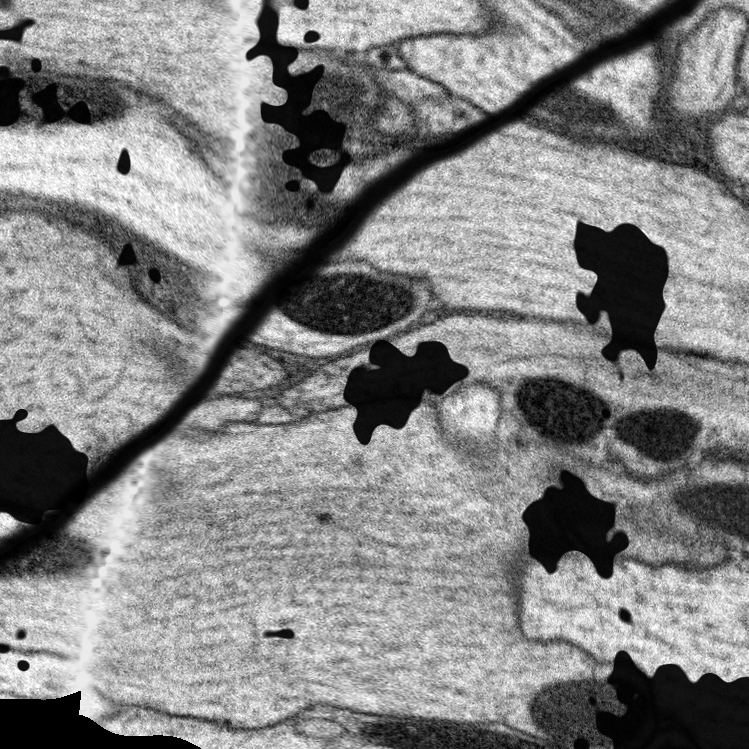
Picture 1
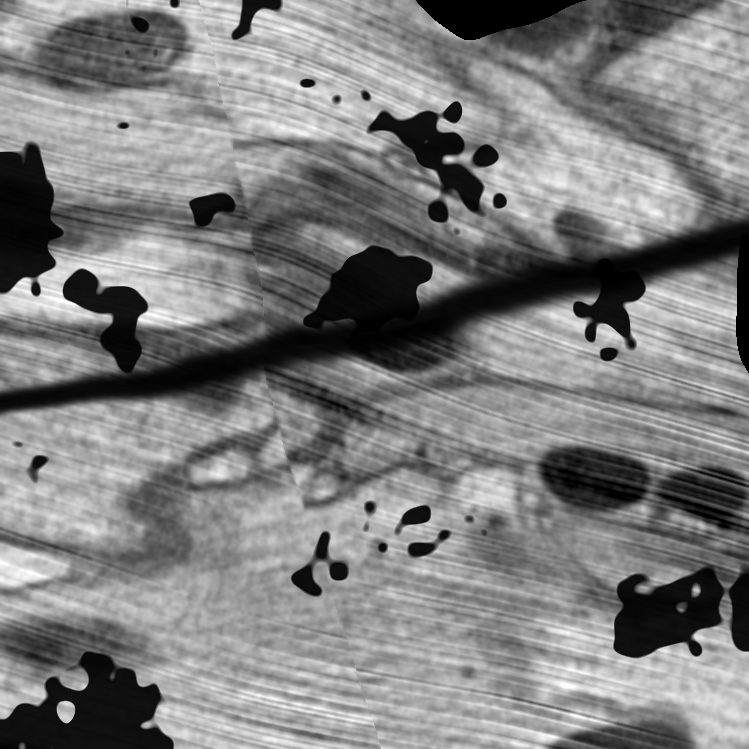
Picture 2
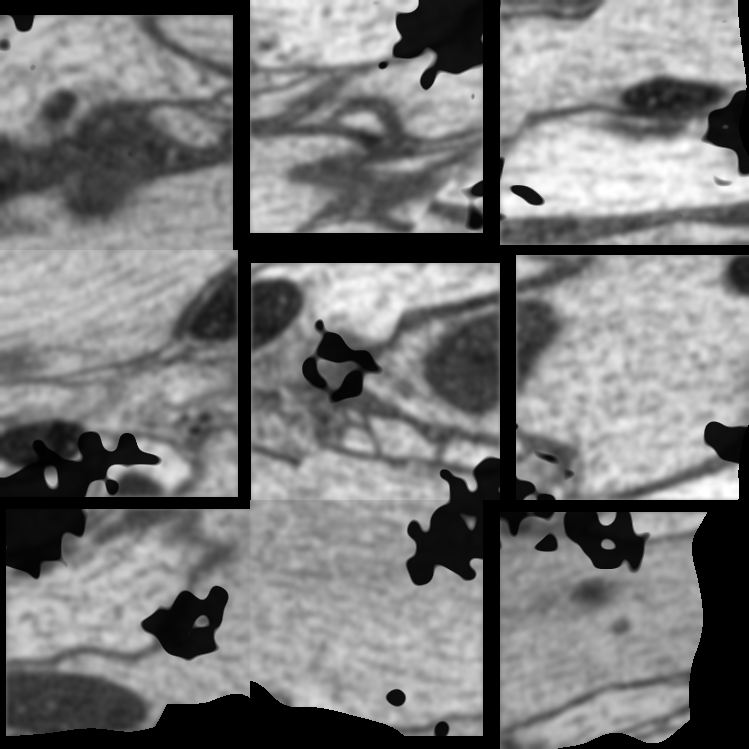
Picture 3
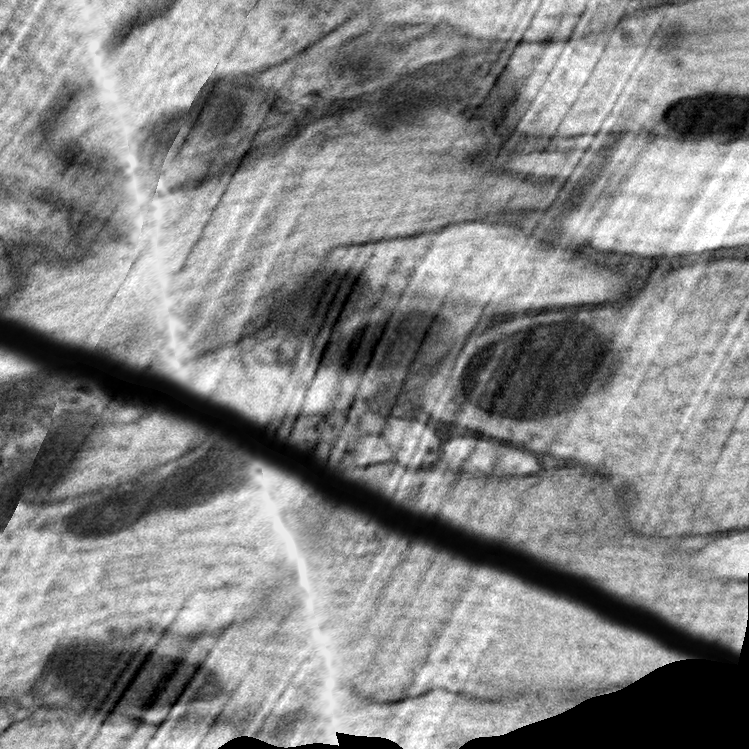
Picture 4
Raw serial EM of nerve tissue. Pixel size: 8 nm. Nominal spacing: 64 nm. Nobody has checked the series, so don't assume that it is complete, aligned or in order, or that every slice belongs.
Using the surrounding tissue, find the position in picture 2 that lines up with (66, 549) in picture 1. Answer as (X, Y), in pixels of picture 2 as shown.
(132, 647)

